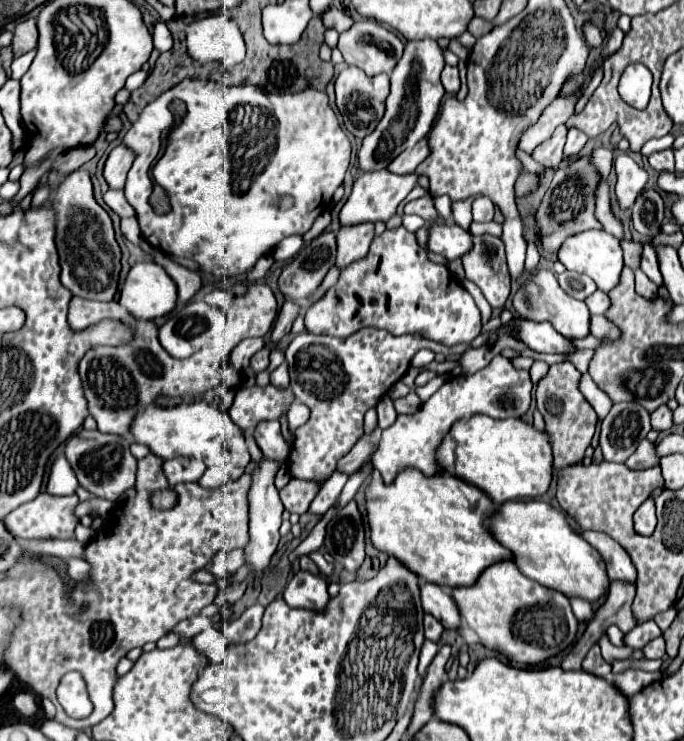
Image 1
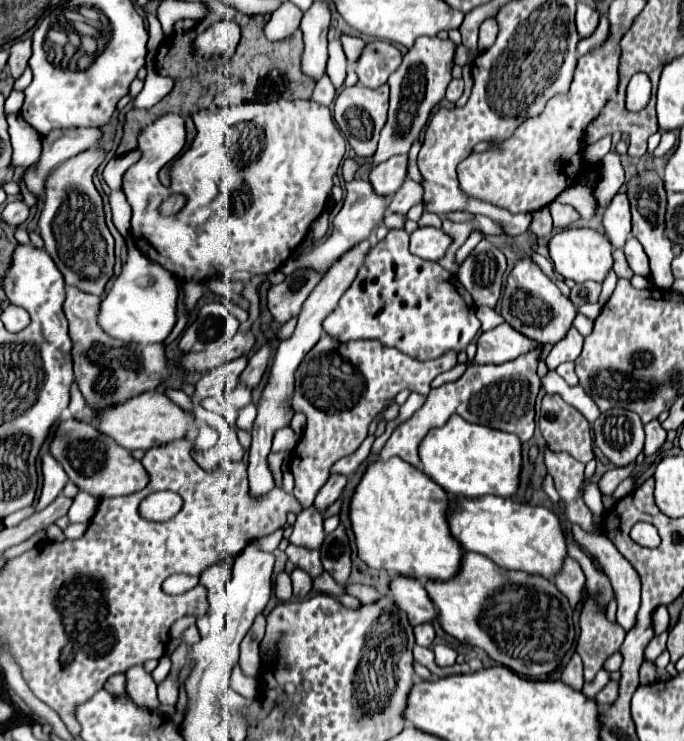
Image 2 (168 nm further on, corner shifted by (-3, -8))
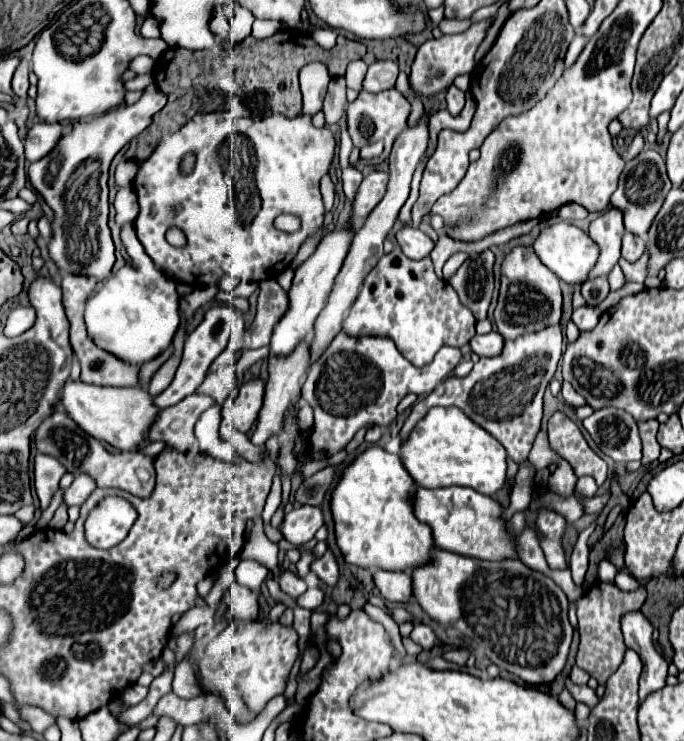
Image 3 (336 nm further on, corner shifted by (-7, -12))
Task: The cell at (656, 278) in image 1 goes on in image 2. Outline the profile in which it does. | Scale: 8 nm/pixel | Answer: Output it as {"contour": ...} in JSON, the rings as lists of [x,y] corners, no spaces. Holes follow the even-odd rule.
{"contour":[[[629,238],[629,240],[627,240],[627,244],[623,246],[623,250],[625,250],[625,256],[627,256],[627,262],[629,262],[631,270],[633,270],[635,274],[639,274],[639,276],[649,278],[649,276],[651,276],[649,258],[647,258],[647,254],[645,254],[643,246],[639,244],[639,240]]]}

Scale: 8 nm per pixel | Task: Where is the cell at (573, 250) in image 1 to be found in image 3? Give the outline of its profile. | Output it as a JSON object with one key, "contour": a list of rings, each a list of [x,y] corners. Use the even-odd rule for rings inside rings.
{"contour":[[[569,222],[545,224],[533,242],[533,250],[537,258],[567,284],[579,284],[579,280],[587,280],[587,272],[595,266],[595,260],[599,258],[597,244],[583,230]]]}

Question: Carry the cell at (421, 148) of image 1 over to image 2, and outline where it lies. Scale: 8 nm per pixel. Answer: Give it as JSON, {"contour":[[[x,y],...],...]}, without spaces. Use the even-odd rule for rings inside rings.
{"contour":[[[393,156],[391,160],[371,170],[369,182],[373,184],[375,192],[383,196],[391,196],[403,186],[407,178],[407,166],[409,166],[409,156]]]}

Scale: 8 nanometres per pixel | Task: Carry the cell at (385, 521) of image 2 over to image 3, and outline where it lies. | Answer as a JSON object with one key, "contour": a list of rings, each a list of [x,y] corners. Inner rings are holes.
{"contour":[[[373,444],[361,452],[341,474],[331,492],[331,516],[335,524],[335,542],[349,564],[361,568],[411,570],[427,562],[431,556],[433,536],[427,524],[415,520],[411,512],[411,496],[415,482],[407,476],[397,454]]]}

